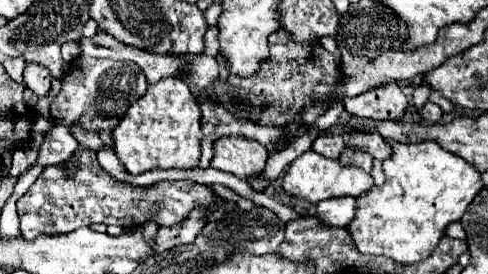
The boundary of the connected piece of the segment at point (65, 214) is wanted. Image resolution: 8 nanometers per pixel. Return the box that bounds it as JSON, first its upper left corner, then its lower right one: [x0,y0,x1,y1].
[18,147,216,241]

